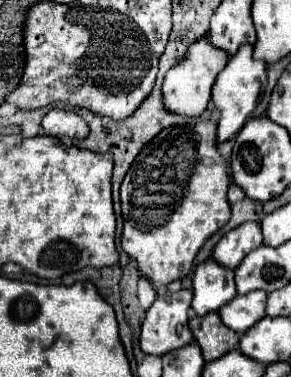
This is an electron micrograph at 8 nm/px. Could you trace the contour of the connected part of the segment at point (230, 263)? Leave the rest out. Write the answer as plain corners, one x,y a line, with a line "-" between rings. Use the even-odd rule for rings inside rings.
242,223
234,231
228,231
214,247
212,259
226,269
236,269
238,263
258,245
262,245
262,231
258,223

